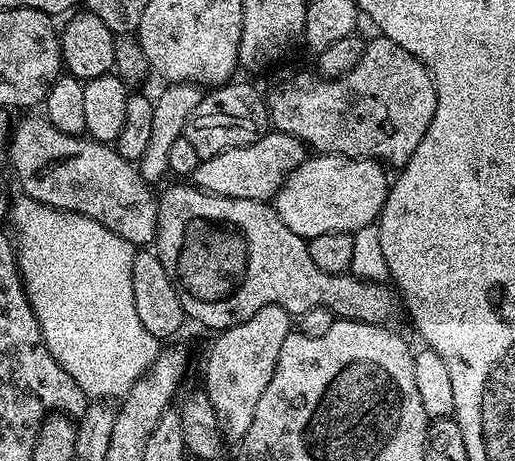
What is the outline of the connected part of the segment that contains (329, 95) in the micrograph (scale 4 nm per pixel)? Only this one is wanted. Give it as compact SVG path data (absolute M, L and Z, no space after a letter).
M382 36L363 50L363 55L349 72L339 78L318 78L309 72L295 74L266 91L267 117L276 131L302 140L316 153L341 154L348 158L373 158L396 168L407 165L424 138L436 111L436 88L426 66L408 50Z

